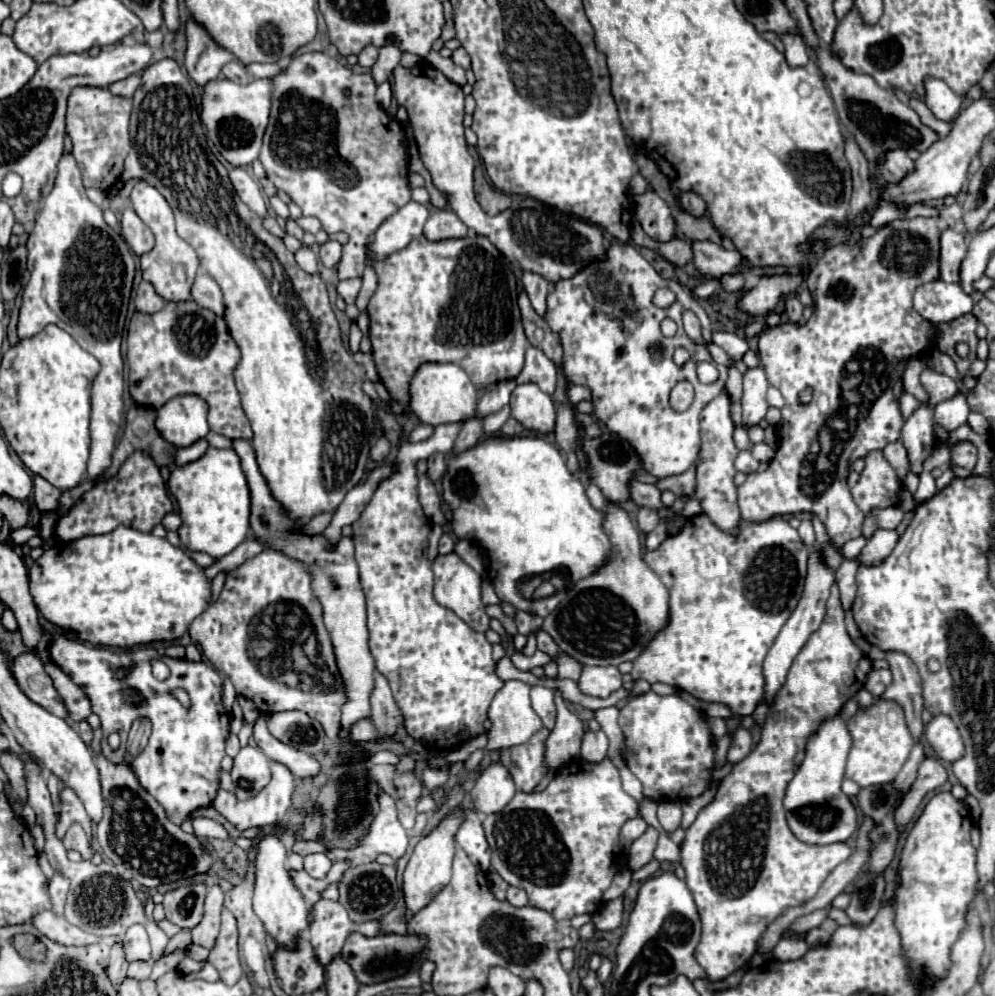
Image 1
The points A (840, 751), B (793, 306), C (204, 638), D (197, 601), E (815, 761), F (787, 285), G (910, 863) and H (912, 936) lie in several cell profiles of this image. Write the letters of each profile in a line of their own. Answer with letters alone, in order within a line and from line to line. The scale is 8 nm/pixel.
A E
B
C
D
F
G H

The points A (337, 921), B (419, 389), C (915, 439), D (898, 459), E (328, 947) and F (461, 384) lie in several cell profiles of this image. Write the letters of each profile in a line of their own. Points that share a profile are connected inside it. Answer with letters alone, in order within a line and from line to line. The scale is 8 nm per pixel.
A E
B F
C
D

